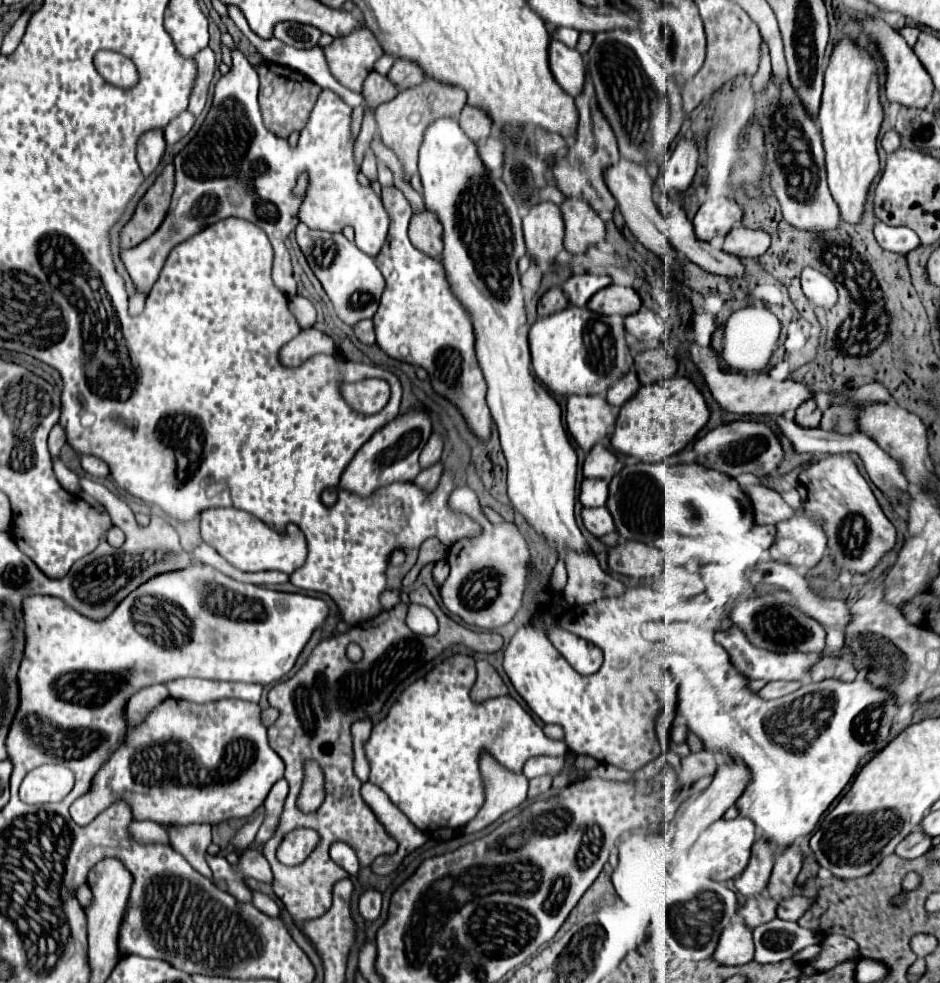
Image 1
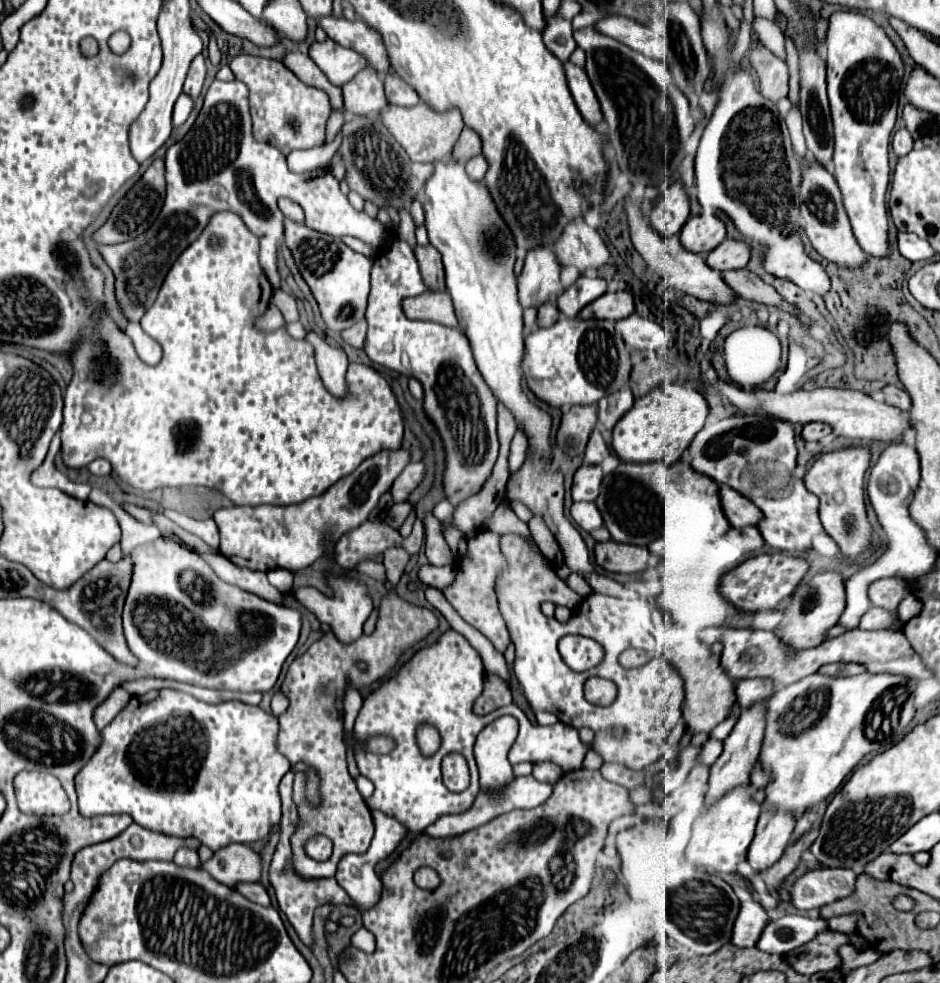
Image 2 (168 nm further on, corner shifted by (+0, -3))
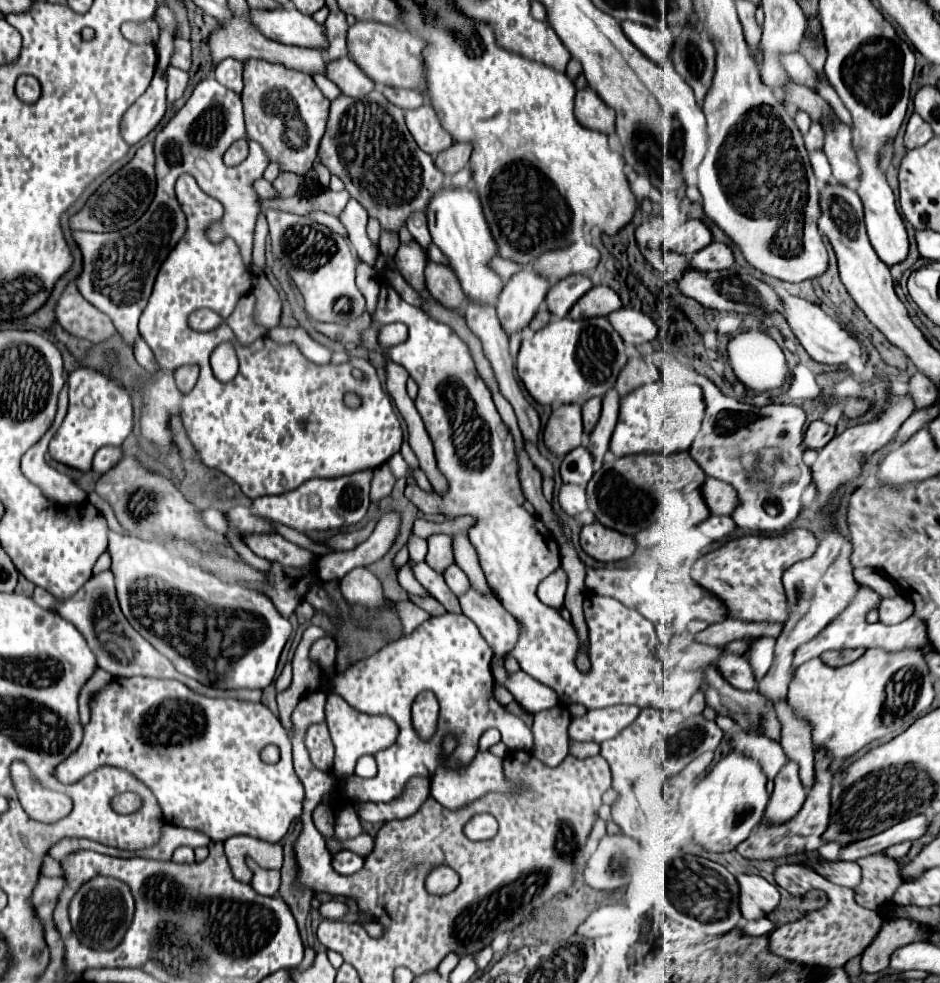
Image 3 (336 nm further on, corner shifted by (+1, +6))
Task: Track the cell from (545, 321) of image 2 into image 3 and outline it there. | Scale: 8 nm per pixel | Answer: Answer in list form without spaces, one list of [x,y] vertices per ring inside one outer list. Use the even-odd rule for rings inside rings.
[[[542,305],[542,307],[538,309],[538,313],[534,315],[534,319],[530,321],[530,329],[532,329],[532,331],[542,329],[542,327],[548,323],[548,319],[550,319],[550,313],[548,313],[548,309]]]

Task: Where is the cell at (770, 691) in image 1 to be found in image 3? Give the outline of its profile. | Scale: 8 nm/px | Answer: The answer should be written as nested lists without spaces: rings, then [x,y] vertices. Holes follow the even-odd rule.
[[[724,655],[716,667],[722,677],[732,683],[732,687],[740,691],[752,691],[756,687],[756,679],[746,655]]]

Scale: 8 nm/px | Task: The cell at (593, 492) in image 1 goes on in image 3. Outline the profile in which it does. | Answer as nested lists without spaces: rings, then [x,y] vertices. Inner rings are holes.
[[[578,447],[574,451],[570,451],[560,465],[560,477],[564,483],[578,483],[578,485],[586,485],[590,481],[590,477],[594,475],[592,469],[592,455],[588,453],[586,447]]]

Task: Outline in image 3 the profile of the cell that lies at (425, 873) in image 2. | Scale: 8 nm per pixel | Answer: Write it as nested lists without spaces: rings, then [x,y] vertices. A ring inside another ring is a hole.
[[[436,867],[426,879],[426,889],[432,895],[446,895],[454,887],[458,887],[458,873],[450,867]]]

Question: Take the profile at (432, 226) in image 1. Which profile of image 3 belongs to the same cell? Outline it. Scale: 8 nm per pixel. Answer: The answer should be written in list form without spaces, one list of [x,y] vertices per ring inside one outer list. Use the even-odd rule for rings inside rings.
[[[426,263],[426,287],[446,309],[462,309],[466,303],[466,295],[462,295],[462,287],[458,287],[458,277],[446,265]]]

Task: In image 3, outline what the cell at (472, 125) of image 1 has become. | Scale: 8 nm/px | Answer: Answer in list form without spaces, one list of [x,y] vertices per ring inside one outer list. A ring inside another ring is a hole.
[[[454,143],[450,149],[438,153],[436,159],[434,159],[434,163],[436,163],[436,167],[444,175],[454,175],[454,173],[458,173],[460,169],[464,169],[468,165],[470,153],[472,153],[470,145],[466,145],[466,143]]]

